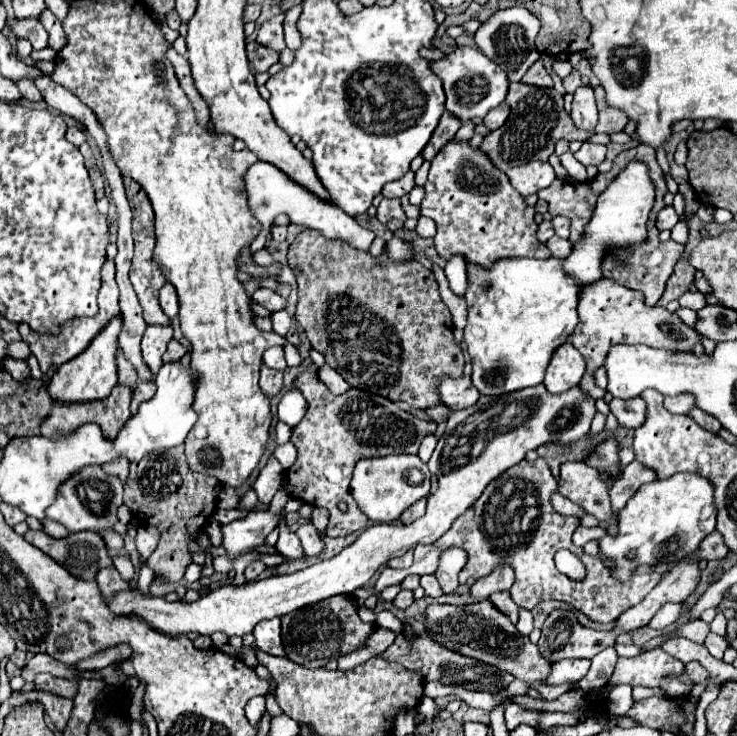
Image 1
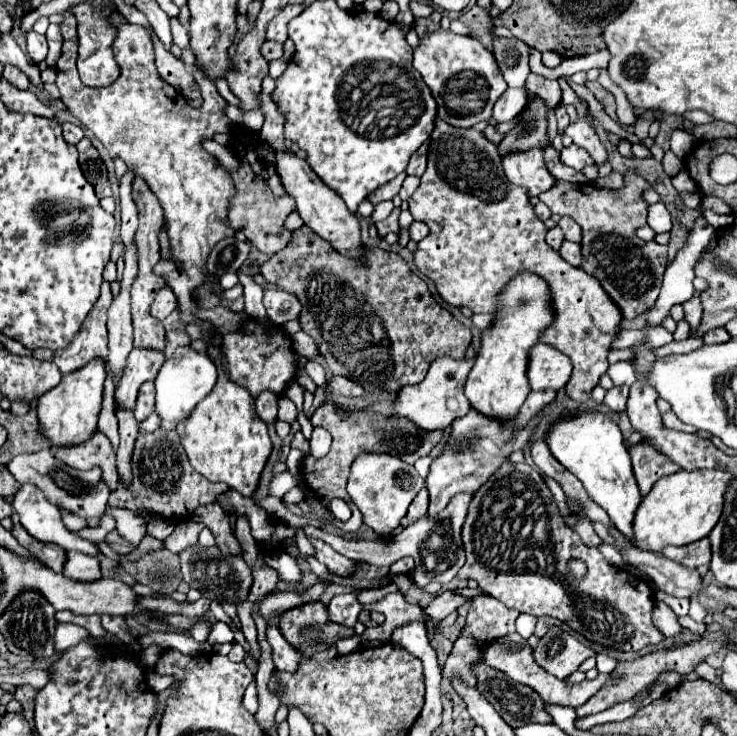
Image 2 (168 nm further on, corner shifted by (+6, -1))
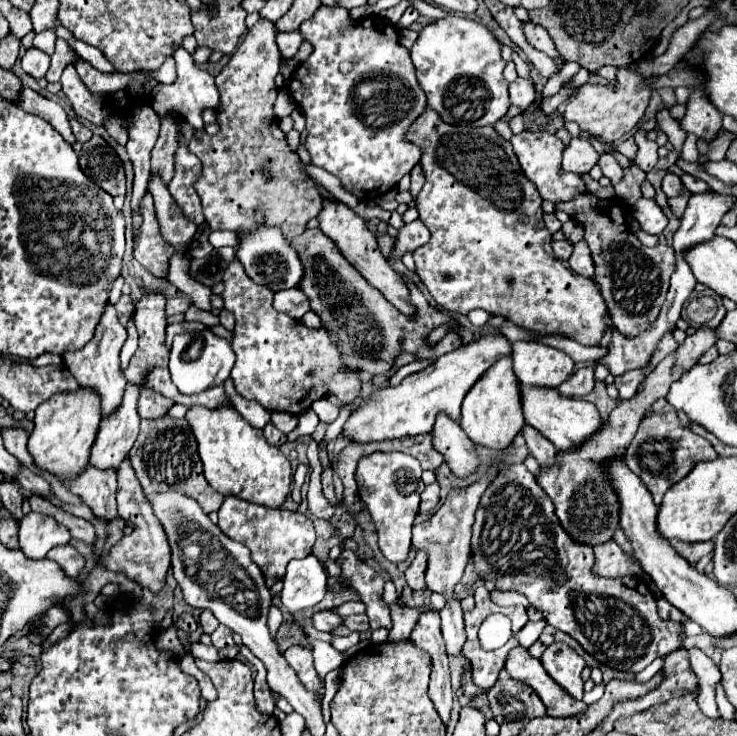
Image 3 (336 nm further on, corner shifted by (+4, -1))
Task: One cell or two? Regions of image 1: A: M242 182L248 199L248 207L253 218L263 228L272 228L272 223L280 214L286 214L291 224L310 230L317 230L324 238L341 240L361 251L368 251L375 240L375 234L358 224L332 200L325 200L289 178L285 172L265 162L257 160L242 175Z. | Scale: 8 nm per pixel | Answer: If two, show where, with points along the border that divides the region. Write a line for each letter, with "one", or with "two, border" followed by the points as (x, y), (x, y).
A: one

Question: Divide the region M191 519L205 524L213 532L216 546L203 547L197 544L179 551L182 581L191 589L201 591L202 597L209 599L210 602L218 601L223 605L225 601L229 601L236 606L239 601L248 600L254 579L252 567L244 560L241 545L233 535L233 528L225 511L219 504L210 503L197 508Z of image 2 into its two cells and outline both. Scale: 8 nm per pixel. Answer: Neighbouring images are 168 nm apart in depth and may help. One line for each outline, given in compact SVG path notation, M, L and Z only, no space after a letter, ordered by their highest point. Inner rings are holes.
M210 503L200 506L192 515L192 521L203 523L213 532L216 547L228 556L244 556L225 511L219 504Z
M197 544L179 551L178 558L182 581L185 581L191 589L201 591L202 597L209 599L210 602L218 601L223 605L225 601L229 601L236 606L239 601L248 600L254 575L252 567L246 563L244 556L224 555L216 546L203 547L203 545Z

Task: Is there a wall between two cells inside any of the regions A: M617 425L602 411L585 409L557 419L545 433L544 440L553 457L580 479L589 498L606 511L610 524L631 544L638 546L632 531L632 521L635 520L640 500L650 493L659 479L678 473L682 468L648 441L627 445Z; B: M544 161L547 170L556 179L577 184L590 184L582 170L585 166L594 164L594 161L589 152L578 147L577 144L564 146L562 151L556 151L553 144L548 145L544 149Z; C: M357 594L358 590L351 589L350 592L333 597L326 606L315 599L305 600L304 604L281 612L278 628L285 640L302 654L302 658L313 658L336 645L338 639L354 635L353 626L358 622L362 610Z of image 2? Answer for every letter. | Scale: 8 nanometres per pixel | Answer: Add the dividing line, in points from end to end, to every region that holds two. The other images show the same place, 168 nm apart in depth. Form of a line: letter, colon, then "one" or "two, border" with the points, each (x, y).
A: two, border (628, 445), (627, 451), (631, 461), (632, 473), (643, 495)
B: two, border (560, 151), (559, 158), (565, 164), (581, 172)
C: two, border (326, 605), (326, 611), (332, 622), (352, 628)

